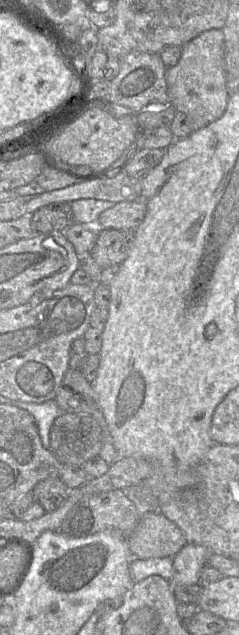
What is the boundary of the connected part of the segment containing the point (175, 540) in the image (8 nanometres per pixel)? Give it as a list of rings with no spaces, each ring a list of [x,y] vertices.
[[[159,510],[142,515],[128,536],[130,553],[139,559],[173,557],[186,544],[180,528]]]

